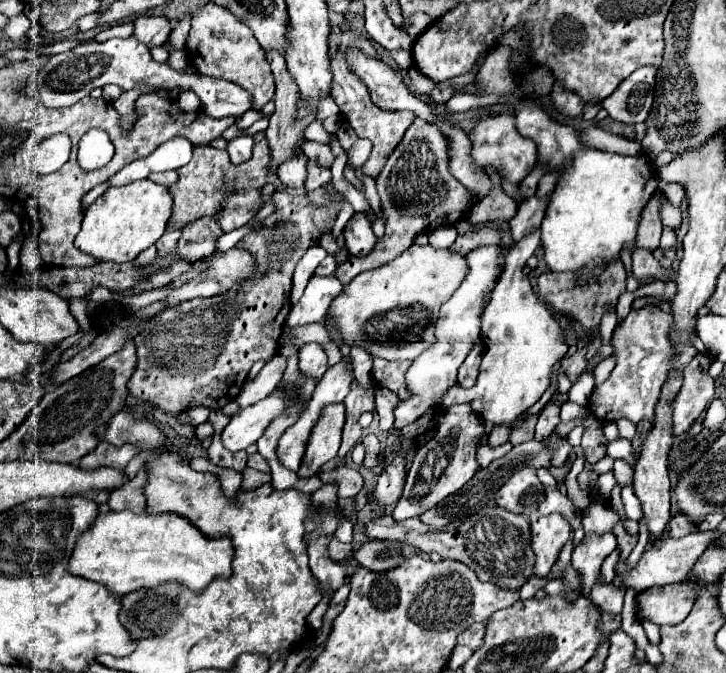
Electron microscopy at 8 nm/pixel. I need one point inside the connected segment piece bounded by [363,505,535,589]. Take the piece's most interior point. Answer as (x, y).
(495, 543)

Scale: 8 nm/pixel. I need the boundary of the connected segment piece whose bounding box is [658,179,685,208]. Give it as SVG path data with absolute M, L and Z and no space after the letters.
M660 179L658 189L665 193L672 205L680 208L683 199L685 199L685 192L682 185Z

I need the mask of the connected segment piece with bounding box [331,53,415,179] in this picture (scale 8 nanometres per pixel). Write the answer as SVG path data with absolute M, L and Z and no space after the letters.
M339 53L331 59L331 73L333 73L331 95L339 105L341 123L351 127L357 133L357 137L365 137L373 143L371 157L363 165L363 175L377 179L383 165L385 165L385 161L387 161L387 157L393 153L397 143L401 143L401 139L403 139L407 127L413 123L415 115L411 111L383 111L383 109L377 109L371 103L371 97L369 97L369 91L365 89L365 83L349 69L349 65L345 61L345 53Z

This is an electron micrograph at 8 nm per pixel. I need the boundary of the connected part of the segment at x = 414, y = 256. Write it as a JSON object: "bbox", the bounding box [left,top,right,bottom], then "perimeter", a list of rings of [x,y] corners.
{"bbox":[327,245,469,361],"perimeter":[[[411,245],[403,255],[381,265],[377,269],[359,273],[343,291],[331,301],[327,317],[331,317],[337,327],[341,341],[335,341],[339,347],[363,347],[371,357],[381,357],[387,361],[413,359],[421,355],[435,341],[435,321],[439,317],[439,307],[453,295],[453,291],[461,285],[469,267],[463,255],[451,253],[449,249],[433,249],[431,245],[419,247]]]}

